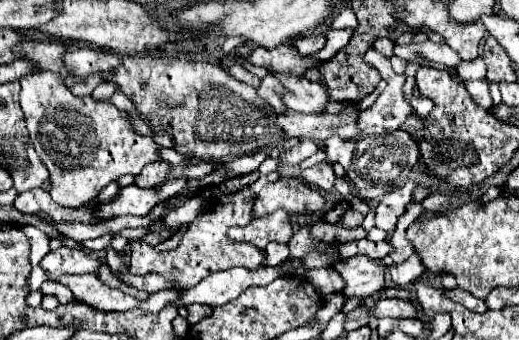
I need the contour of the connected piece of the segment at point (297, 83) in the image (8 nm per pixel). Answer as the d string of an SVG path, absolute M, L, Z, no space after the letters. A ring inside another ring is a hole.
M268 69L268 73L274 75L284 85L284 89L288 89L288 93L282 95L282 101L288 109L316 115L316 113L322 113L324 107L328 105L328 89L322 83L312 83L288 71L284 73L284 71Z

